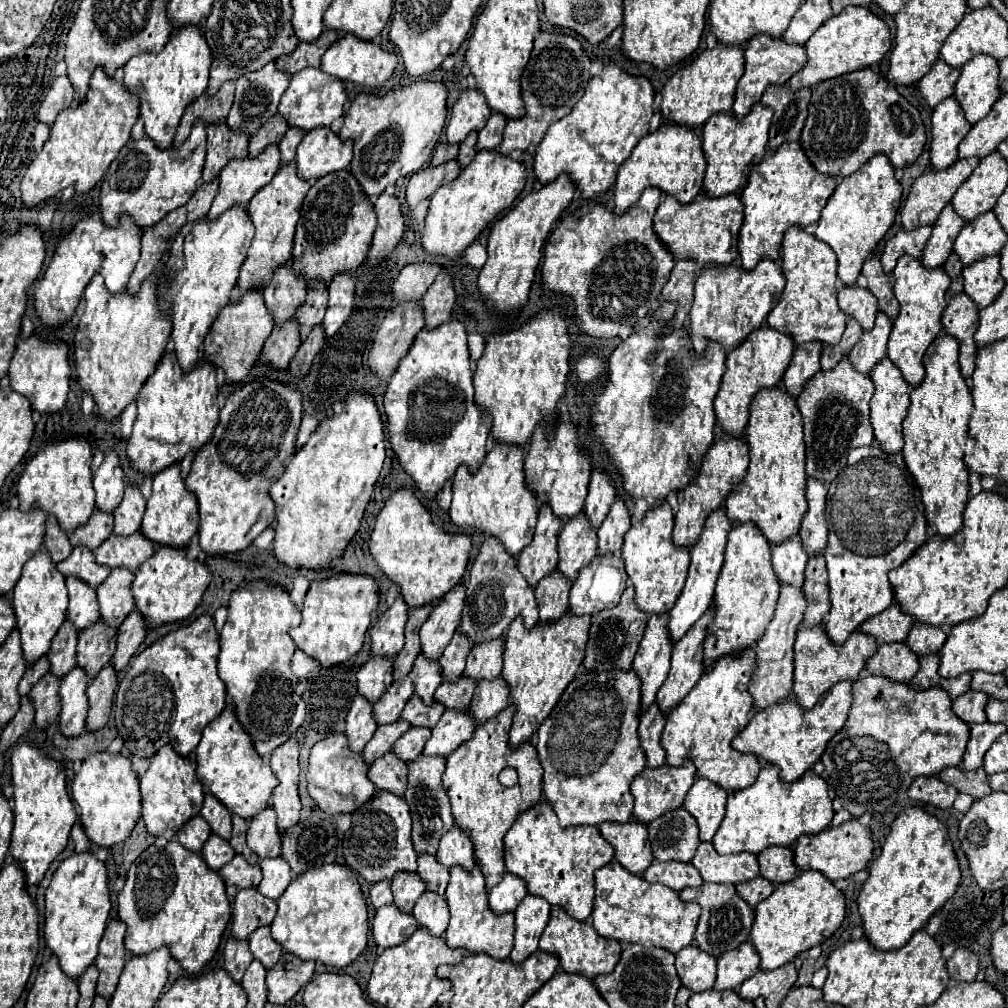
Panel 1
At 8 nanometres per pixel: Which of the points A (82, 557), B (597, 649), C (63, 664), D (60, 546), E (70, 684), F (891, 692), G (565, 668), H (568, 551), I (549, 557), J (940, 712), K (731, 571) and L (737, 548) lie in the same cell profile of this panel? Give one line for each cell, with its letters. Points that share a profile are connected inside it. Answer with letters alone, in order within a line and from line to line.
A
B
C
D
E
F J
G
H
I
K L

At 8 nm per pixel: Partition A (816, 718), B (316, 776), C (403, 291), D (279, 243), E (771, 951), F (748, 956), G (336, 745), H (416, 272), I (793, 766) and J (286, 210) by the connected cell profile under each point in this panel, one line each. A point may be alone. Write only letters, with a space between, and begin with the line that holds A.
A I
B G
C H
D J
E
F

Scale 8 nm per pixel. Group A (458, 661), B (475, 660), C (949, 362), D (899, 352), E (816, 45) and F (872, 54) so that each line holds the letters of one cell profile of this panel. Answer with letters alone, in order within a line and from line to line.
A
B
C
D
E F

